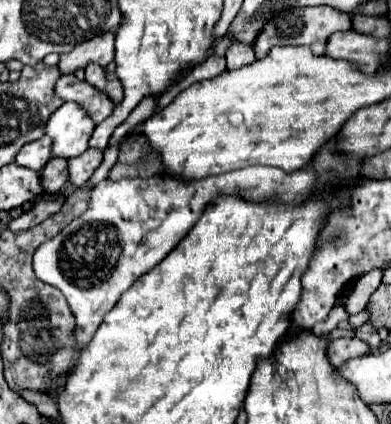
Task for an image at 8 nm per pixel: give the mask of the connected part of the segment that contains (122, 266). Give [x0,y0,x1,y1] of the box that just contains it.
[33,166,317,358]

